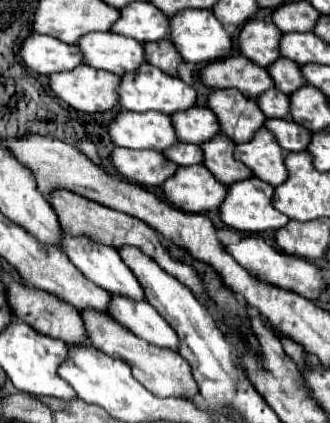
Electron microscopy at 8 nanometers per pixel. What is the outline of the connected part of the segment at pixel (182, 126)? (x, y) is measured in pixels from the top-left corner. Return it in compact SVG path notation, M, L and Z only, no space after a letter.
M189 107L171 115L173 129L181 143L205 143L219 133L217 119L207 107Z

